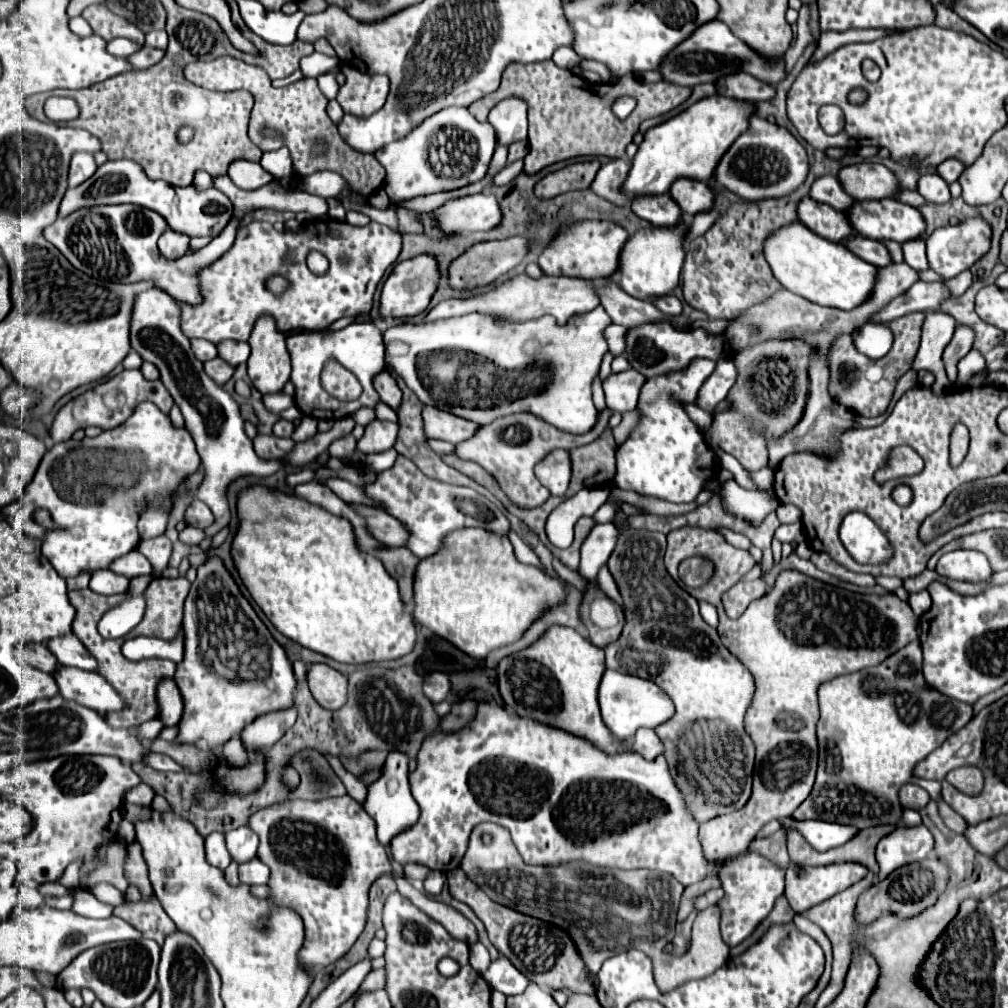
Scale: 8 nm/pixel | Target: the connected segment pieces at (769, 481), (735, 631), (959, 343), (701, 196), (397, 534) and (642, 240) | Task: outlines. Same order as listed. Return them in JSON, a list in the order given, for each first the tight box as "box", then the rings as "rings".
[{"box":[750,468,774,490],"rings":[[[762,468],[758,472],[750,472],[750,480],[758,486],[758,488],[764,488],[764,490],[772,490],[772,484],[774,484],[774,472],[770,468]]]},{"box":[664,528,918,862],"rings":[[[680,528],[668,534],[668,550],[664,556],[666,568],[670,576],[678,582],[678,564],[692,556],[704,556],[714,562],[714,578],[710,578],[700,588],[688,588],[688,592],[696,600],[708,600],[718,610],[718,632],[722,644],[750,670],[756,682],[756,692],[750,708],[746,710],[746,734],[752,738],[756,746],[754,760],[754,776],[752,776],[752,796],[746,806],[738,812],[724,814],[704,822],[698,830],[698,838],[702,844],[704,858],[708,862],[716,862],[722,858],[740,856],[746,852],[756,832],[770,820],[778,820],[784,816],[792,816],[792,812],[808,798],[818,764],[818,744],[816,744],[816,722],[818,722],[818,696],[816,690],[822,682],[836,678],[838,674],[850,674],[854,670],[862,670],[866,666],[876,666],[902,646],[912,640],[918,640],[918,616],[912,608],[902,602],[896,594],[858,594],[832,584],[824,584],[816,578],[810,578],[798,570],[782,570],[776,578],[772,590],[762,598],[750,602],[746,612],[738,620],[730,620],[724,614],[720,604],[720,596],[732,588],[756,564],[746,550],[730,546],[715,529]]]},{"box":[942,324,974,386],"rings":[[[958,324],[956,330],[954,330],[952,340],[948,342],[948,346],[946,346],[946,350],[944,350],[942,359],[944,361],[946,374],[954,386],[956,386],[958,374],[958,358],[962,358],[962,356],[966,356],[966,352],[970,352],[972,342],[974,342],[974,330],[972,330],[970,326]]]},{"box":[668,178,714,216],"rings":[[[690,178],[674,180],[668,194],[680,206],[680,210],[688,216],[708,210],[714,200],[714,194],[706,182],[698,182],[698,180],[690,180]]]},{"box":[350,504,408,546],"rings":[[[350,504],[358,514],[362,514],[362,518],[366,520],[366,530],[382,544],[386,546],[404,546],[408,532],[402,528],[402,524],[398,524],[396,518],[392,518],[390,514],[372,508],[372,506],[364,506],[364,504]]]},{"box":[614,220,688,300],"rings":[[[680,220],[678,226],[642,228],[634,236],[630,236],[620,252],[618,270],[614,272],[614,280],[618,282],[618,286],[626,294],[630,294],[634,298],[642,298],[642,300],[648,300],[650,296],[664,296],[664,294],[672,292],[678,286],[680,270],[682,270],[682,262],[684,262],[684,254],[686,254],[684,252],[686,230],[688,230],[688,224],[684,224]]]}]

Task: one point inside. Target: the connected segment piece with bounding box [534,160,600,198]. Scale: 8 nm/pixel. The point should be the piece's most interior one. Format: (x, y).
(578, 176)

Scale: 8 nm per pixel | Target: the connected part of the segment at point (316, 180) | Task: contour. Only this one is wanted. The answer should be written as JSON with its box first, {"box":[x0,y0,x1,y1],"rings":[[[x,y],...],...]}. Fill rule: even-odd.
{"box":[298,172,346,198],"rings":[[[316,172],[316,174],[310,174],[308,178],[302,178],[298,188],[308,194],[330,198],[330,196],[338,196],[338,192],[346,188],[346,182],[342,182],[340,174]]]}

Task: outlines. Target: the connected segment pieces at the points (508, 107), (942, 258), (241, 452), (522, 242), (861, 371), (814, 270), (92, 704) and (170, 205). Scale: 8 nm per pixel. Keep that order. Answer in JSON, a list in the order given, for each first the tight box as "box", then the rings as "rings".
[{"box":[488,98,526,144],"rings":[[[504,98],[498,102],[488,116],[488,122],[494,126],[502,144],[512,144],[526,138],[526,102],[522,98]]]},{"box":[926,218,990,280],"rings":[[[982,218],[966,220],[956,226],[944,226],[934,230],[928,240],[926,240],[926,256],[928,256],[928,266],[940,274],[944,280],[954,278],[962,270],[970,268],[986,250],[990,248],[990,226],[982,222]]]},{"box":[130,290,284,538],"rings":[[[146,290],[134,298],[132,318],[130,318],[130,346],[142,360],[152,362],[160,370],[162,384],[172,394],[174,402],[180,406],[186,428],[190,430],[198,454],[202,458],[204,482],[198,490],[198,498],[212,510],[214,524],[204,530],[206,538],[218,534],[230,520],[230,510],[226,502],[226,488],[238,476],[270,476],[284,466],[282,460],[262,460],[252,448],[252,440],[244,432],[244,420],[234,398],[224,392],[208,374],[202,370],[202,362],[194,358],[188,338],[178,328],[178,304],[172,296],[162,290]]]},{"box":[450,236,528,288],"rings":[[[520,236],[508,238],[508,240],[492,240],[492,242],[474,244],[450,264],[450,286],[452,288],[486,286],[486,284],[494,282],[498,276],[512,270],[516,264],[520,264],[522,256],[526,254],[526,248],[528,248],[528,240],[520,238]]]},{"box":[828,312,924,418],"rings":[[[912,312],[912,314],[900,316],[892,322],[884,322],[884,326],[892,330],[894,342],[892,342],[892,348],[888,350],[888,354],[878,360],[872,360],[872,358],[860,354],[854,346],[852,334],[836,336],[836,340],[830,344],[830,350],[828,350],[828,368],[830,368],[828,392],[830,392],[830,396],[838,404],[846,406],[848,410],[852,410],[858,416],[872,418],[872,416],[884,414],[892,400],[898,378],[912,368],[914,356],[920,346],[922,318],[924,318],[922,312]]]},{"box":[764,224,876,310],"rings":[[[786,224],[764,242],[764,258],[774,274],[774,278],[790,292],[816,302],[820,306],[832,306],[840,310],[852,310],[870,296],[874,288],[876,268],[868,262],[862,262],[856,254],[846,250],[844,244],[830,242],[822,236],[816,236],[812,230],[796,224]]]},{"box":[54,666,124,712],"rings":[[[58,666],[54,670],[54,680],[58,684],[60,696],[82,706],[88,706],[96,712],[112,712],[124,706],[122,696],[112,690],[110,684],[104,682],[96,672],[86,672],[72,666]]]},{"box":[58,160,232,236],"rings":[[[132,160],[104,162],[102,166],[98,166],[94,176],[90,176],[90,180],[86,180],[82,186],[68,188],[66,196],[60,204],[58,216],[66,216],[84,206],[124,204],[124,202],[138,204],[138,206],[158,212],[160,216],[166,218],[166,222],[172,230],[178,230],[188,236],[210,236],[214,232],[214,228],[216,228],[216,234],[220,234],[232,216],[232,202],[220,190],[216,190],[216,188],[198,190],[194,184],[190,184],[186,188],[182,188],[182,186],[176,188],[162,180],[150,180],[150,178],[146,178],[142,166],[134,164]]]}]

